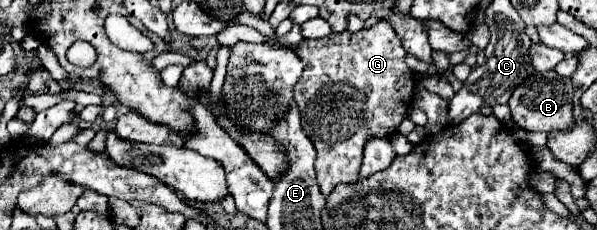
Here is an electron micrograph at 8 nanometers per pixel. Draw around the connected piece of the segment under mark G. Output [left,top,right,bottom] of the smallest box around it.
[295,20,415,198]

